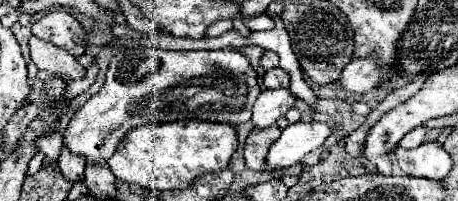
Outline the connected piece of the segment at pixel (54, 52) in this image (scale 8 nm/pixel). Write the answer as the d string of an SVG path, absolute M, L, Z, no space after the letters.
M37 37L29 39L31 49L31 61L37 65L37 69L51 71L63 79L81 79L85 77L85 67L67 51L41 41Z

